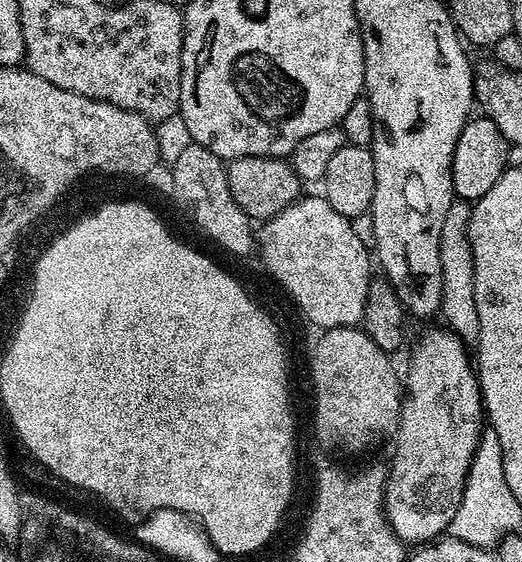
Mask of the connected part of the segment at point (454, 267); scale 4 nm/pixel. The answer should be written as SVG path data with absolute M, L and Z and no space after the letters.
M459 199L453 200L450 211L446 211L446 223L442 223L440 254L442 255L442 303L440 313L443 324L472 347L480 340L480 320L478 303L474 303L474 255L468 238L468 220L472 205Z

